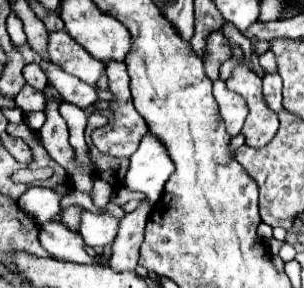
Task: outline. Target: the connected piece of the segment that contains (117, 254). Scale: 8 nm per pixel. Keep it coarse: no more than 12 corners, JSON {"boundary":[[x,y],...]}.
{"boundary":[[152,204],[140,206],[120,220],[108,266],[134,272],[140,240]]}

